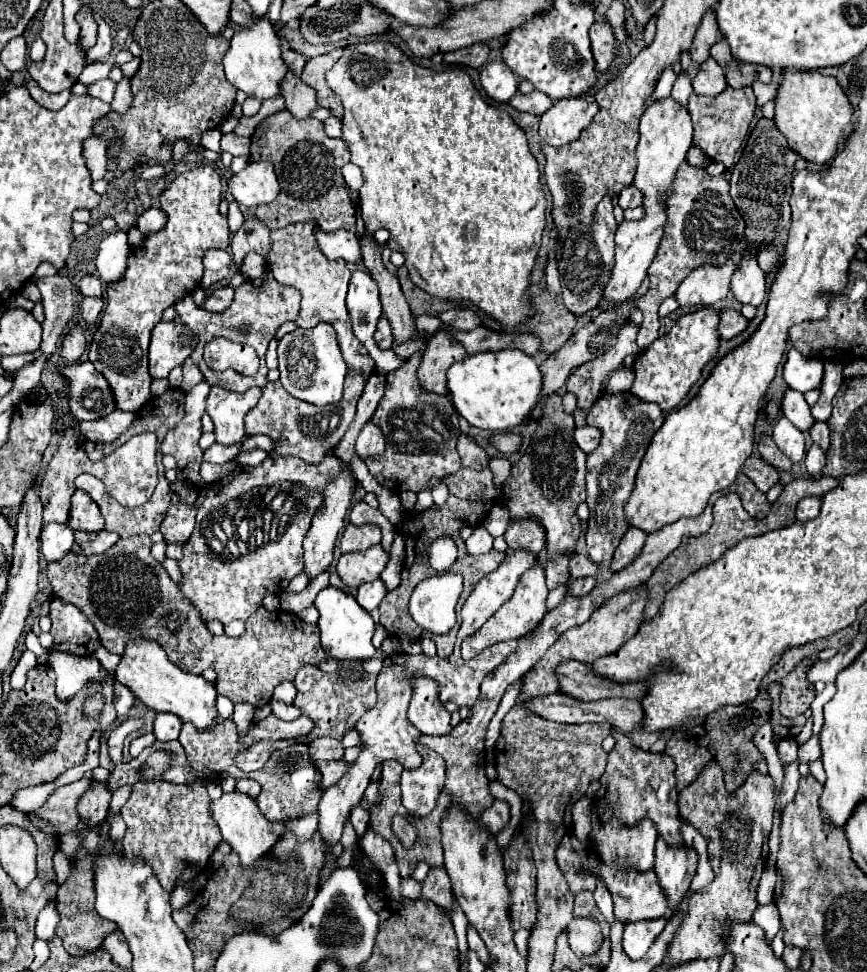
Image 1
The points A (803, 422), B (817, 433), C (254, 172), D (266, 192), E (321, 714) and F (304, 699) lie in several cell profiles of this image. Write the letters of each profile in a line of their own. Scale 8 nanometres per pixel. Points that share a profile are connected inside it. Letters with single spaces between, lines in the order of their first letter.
A
B
C D
E F

